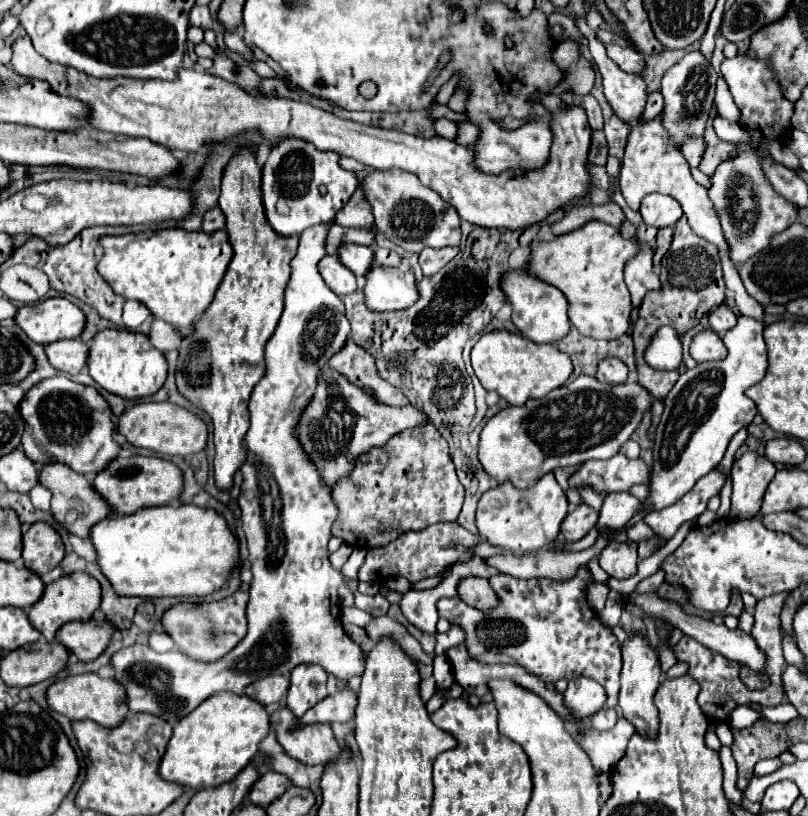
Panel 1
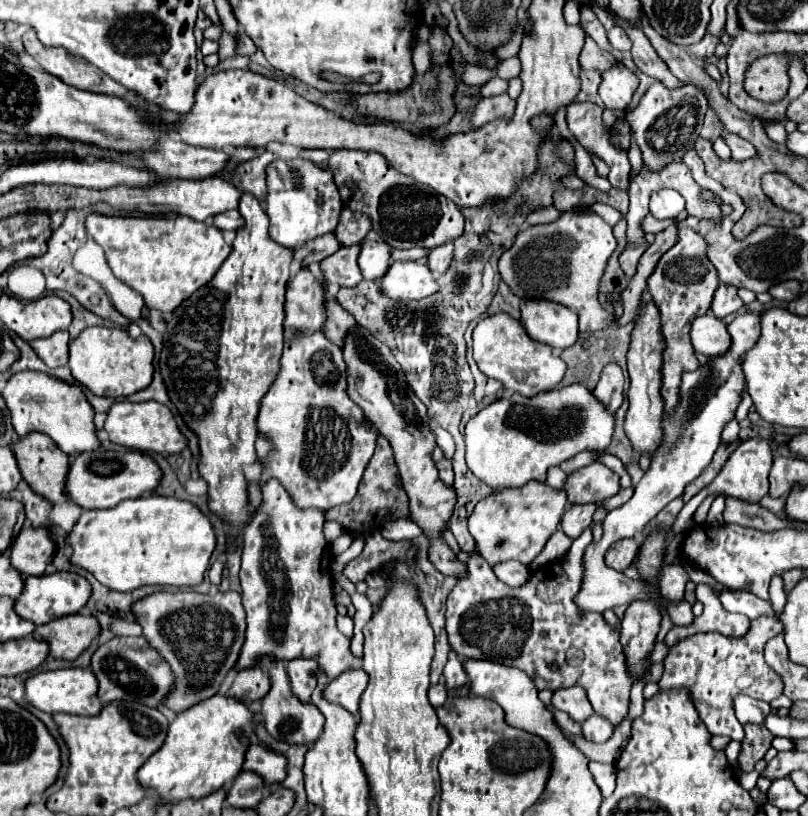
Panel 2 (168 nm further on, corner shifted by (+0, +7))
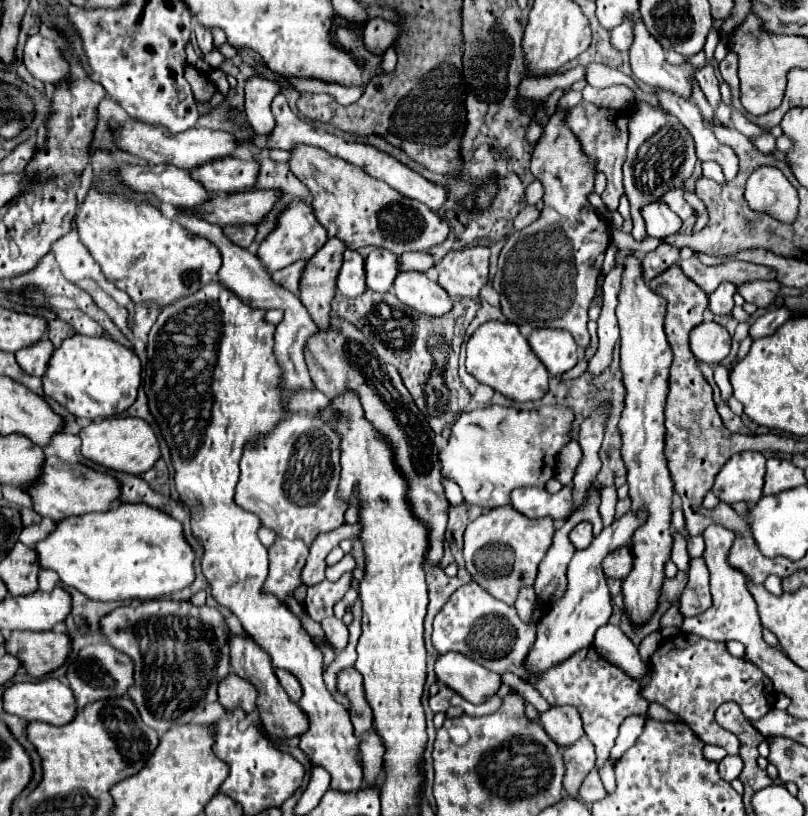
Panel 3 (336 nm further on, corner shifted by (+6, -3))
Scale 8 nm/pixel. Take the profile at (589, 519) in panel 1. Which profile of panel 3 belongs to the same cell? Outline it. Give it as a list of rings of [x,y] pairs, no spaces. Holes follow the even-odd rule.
[[[580,522],[574,526],[574,530],[570,532],[570,542],[574,544],[576,550],[586,548],[592,542],[592,524],[590,522]]]

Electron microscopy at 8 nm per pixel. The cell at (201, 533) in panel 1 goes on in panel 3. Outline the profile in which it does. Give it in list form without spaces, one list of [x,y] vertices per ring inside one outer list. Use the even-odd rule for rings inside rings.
[[[120,504],[110,512],[60,520],[56,530],[36,544],[42,568],[58,572],[66,586],[74,586],[92,600],[152,600],[188,588],[194,582],[194,548],[184,538],[184,528],[170,514],[146,504]]]

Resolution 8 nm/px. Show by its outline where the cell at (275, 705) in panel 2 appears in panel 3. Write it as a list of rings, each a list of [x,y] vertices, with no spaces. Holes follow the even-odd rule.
[[[232,636],[230,638],[230,664],[234,668],[234,672],[240,676],[240,678],[246,678],[248,682],[252,682],[258,690],[258,712],[260,712],[260,722],[264,726],[264,732],[270,736],[270,738],[278,738],[278,740],[288,740],[288,738],[294,738],[294,736],[302,736],[306,732],[306,728],[310,726],[308,724],[308,716],[306,712],[294,704],[284,688],[278,684],[278,678],[274,674],[274,668],[272,668],[272,660],[270,660],[270,654],[266,654],[252,638],[240,638],[240,636]]]

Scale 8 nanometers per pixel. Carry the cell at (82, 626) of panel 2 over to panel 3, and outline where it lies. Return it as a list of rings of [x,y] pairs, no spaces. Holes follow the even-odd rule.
[[[12,632],[4,644],[6,652],[20,658],[32,678],[42,678],[60,668],[72,648],[68,634],[60,632]]]

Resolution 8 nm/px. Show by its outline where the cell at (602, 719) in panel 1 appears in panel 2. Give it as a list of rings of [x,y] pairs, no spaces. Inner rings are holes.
[[[590,716],[584,724],[582,724],[582,736],[588,740],[588,742],[606,742],[610,740],[614,728],[612,724],[602,718],[602,716]]]

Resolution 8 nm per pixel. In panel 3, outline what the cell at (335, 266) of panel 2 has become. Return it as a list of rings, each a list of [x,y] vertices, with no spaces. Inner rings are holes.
[[[346,250],[344,252],[344,264],[340,268],[336,286],[348,298],[356,298],[366,290],[364,258],[356,250]]]

